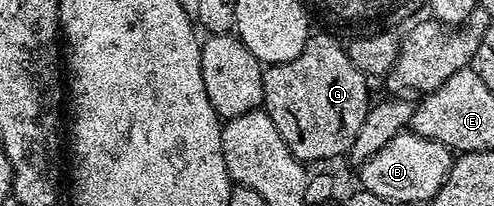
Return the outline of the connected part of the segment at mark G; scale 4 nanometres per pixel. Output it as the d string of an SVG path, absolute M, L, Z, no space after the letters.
M327 32L308 35L305 46L297 58L288 64L273 64L263 68L263 103L262 111L273 118L277 134L289 146L291 153L304 162L310 160L331 160L339 151L351 147L357 138L361 124L365 122L367 112L373 105L371 92L367 89L369 78L349 58L347 48L339 45Z

